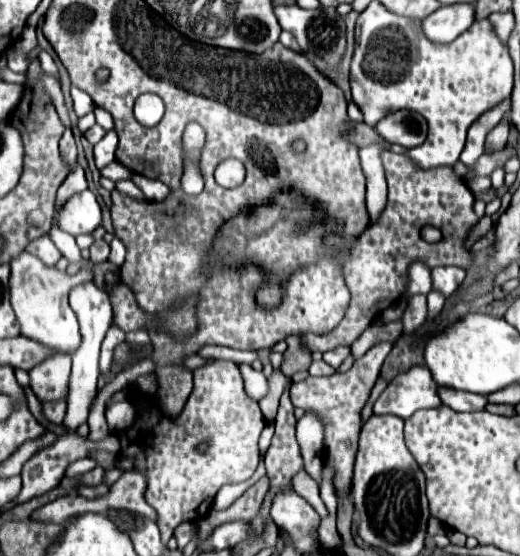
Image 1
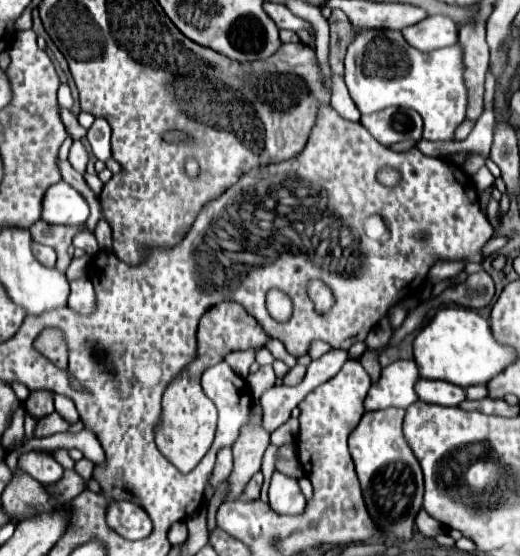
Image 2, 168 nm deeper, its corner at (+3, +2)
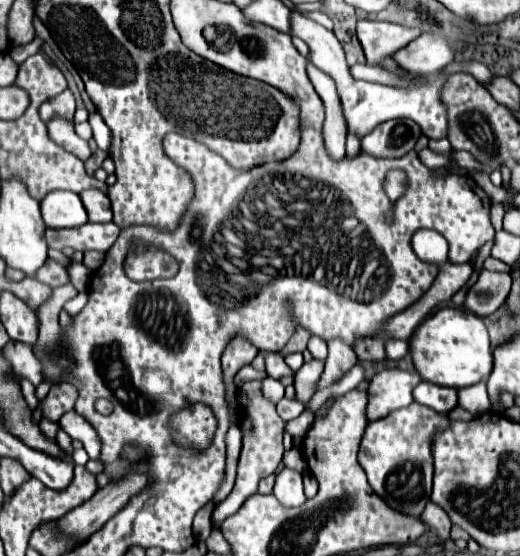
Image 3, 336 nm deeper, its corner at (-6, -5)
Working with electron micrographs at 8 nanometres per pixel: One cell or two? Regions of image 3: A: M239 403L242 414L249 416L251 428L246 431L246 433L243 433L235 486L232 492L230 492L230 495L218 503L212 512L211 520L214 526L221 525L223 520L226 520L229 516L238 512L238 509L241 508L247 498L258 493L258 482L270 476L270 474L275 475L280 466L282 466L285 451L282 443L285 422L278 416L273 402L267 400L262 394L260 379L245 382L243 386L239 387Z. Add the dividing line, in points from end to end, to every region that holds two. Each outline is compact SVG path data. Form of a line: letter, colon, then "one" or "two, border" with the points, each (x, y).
A: one

